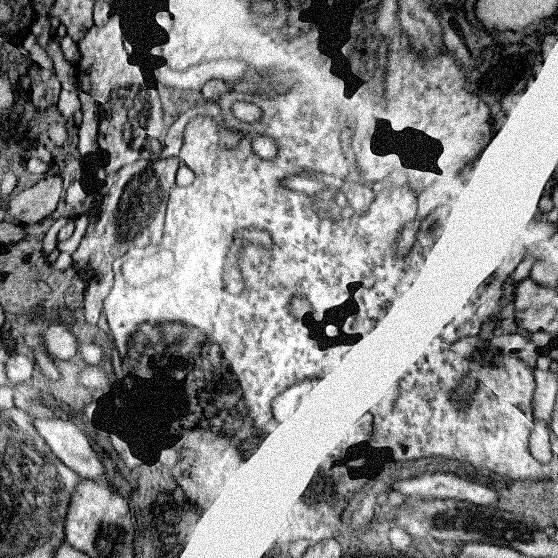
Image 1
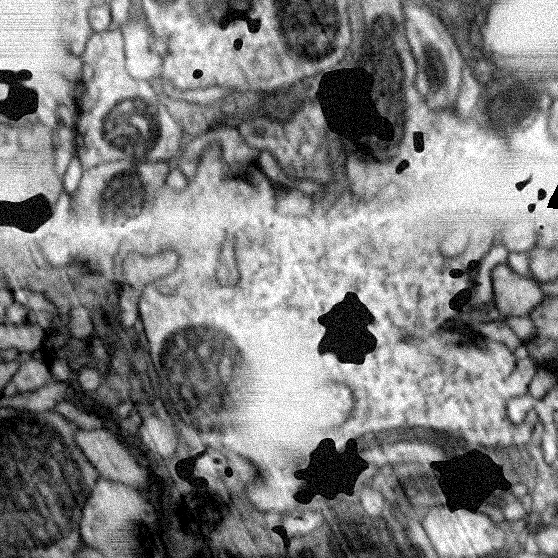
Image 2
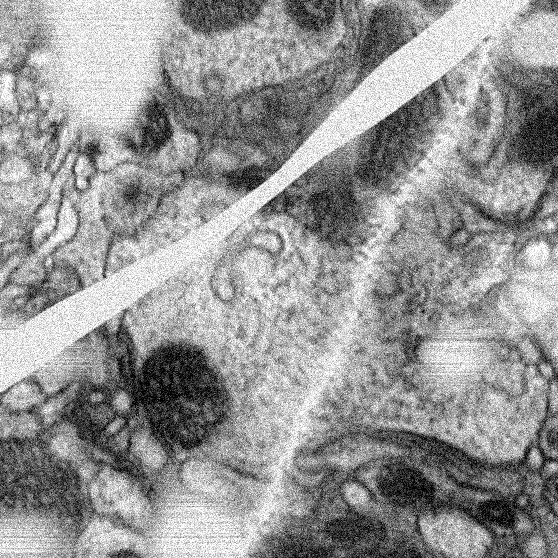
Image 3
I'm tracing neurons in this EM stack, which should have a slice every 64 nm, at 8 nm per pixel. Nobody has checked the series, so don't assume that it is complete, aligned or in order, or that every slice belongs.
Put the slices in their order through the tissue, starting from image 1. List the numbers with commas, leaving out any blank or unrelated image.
1, 2, 3

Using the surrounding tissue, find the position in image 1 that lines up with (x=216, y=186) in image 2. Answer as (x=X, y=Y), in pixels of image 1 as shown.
(x=200, y=160)

